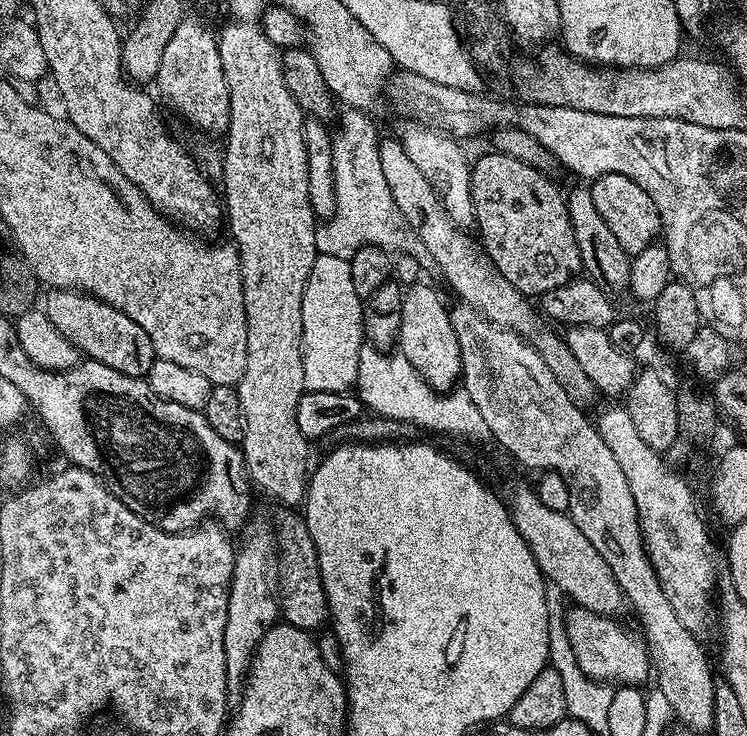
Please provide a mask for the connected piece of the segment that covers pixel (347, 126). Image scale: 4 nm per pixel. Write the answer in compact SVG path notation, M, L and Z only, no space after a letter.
M347 107L344 112L332 142L335 210L329 219L317 225L317 253L348 261L362 246L378 246L390 256L413 257L418 260L421 271L435 273L437 262L431 257L421 236L402 218L390 194L378 153L381 139L375 124L361 109Z

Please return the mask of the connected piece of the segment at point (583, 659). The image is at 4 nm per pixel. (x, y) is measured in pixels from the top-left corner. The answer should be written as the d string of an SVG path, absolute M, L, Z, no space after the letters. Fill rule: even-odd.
M572 606L565 611L564 629L570 638L570 646L574 650L574 658L578 662L578 666L587 674L591 680L601 682L611 682L616 686L640 686L643 680L649 679L650 673L653 671L651 659L648 655L648 645L643 635L631 632L628 628L623 628L619 624L619 619L611 616L600 616L596 612L591 612L579 606Z

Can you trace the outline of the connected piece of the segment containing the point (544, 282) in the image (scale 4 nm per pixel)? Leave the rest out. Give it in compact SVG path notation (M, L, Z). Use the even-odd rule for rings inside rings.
M495 150L489 153L490 154L480 157L477 161L474 160L471 165L471 196L472 201L475 204L475 223L480 232L481 237L479 236L479 239L481 247L484 248L491 261L494 262L495 268L512 286L514 286L515 289L518 289L519 292L529 298L539 297L539 295L545 293L546 290L557 289L558 286L564 286L568 284L569 281L577 279L583 271L581 266L581 254L578 249L578 242L576 242L574 237L573 227L570 224L567 199L565 198L563 191L561 190L560 192L557 186L546 177L548 175L546 175L541 169L531 167L520 159L516 159L513 156L504 153L499 153Z

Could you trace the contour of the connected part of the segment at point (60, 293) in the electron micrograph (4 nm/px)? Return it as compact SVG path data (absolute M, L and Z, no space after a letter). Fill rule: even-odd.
M53 288L47 293L44 304L42 300L42 310L50 322L62 334L62 338L69 340L87 359L102 362L102 366L110 366L110 370L118 370L118 374L127 376L147 377L150 366L158 359L154 346L150 342L150 337L146 335L146 330L134 322L134 318L126 318L122 310L102 302L96 296L91 296L88 292L81 292L74 288Z

